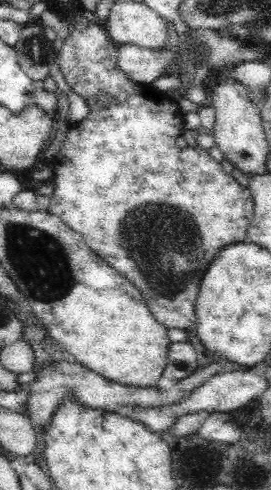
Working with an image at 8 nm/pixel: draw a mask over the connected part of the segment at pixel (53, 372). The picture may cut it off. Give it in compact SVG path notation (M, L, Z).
M58 361L35 373L34 381L30 383L32 395L29 399L28 421L32 425L43 425L51 421L52 413L56 412L65 399L74 399L76 405L90 410L102 412L116 411L118 407L128 405L141 405L141 407L166 407L168 404L178 403L192 388L199 386L204 379L211 378L220 373L221 363L214 361L198 369L193 375L178 380L170 389L160 390L157 387L128 387L108 381L94 372L86 370L76 361Z

